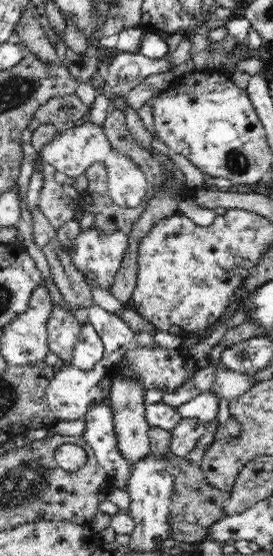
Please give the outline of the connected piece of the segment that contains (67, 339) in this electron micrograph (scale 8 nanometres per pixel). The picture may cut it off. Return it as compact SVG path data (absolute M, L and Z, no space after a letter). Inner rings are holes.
M52 302L52 312L46 324L49 351L58 355L64 365L71 365L75 345L78 343L81 332L81 324L74 310L66 311L58 303Z

